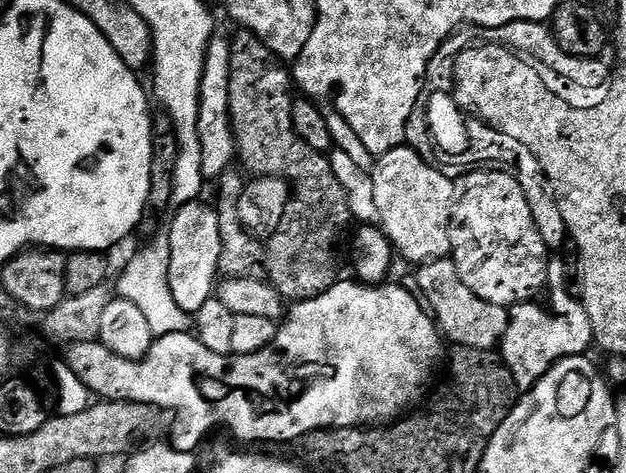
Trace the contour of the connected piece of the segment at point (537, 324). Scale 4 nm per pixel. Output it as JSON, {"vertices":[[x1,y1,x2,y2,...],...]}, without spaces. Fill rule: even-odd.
{"vertices":[[551,257,548,262,547,289,552,292,552,313,536,304,538,302,521,302,509,309,507,332,500,343,500,356,512,375,515,387,522,392,536,385,558,361,566,357,585,355,593,345,593,327,590,326,589,315,586,314,583,303,572,298,567,291,566,266,562,259]]}

